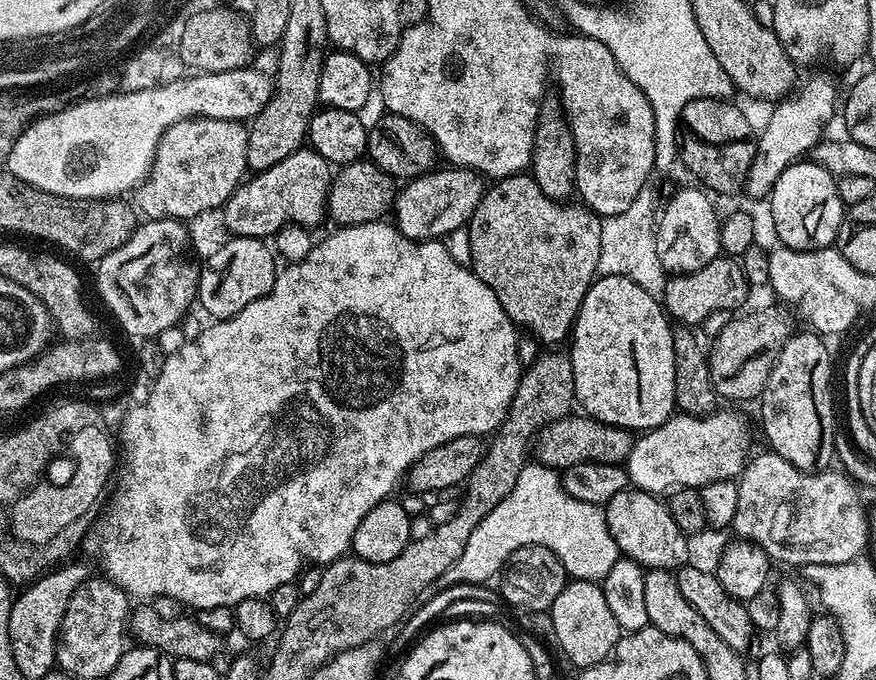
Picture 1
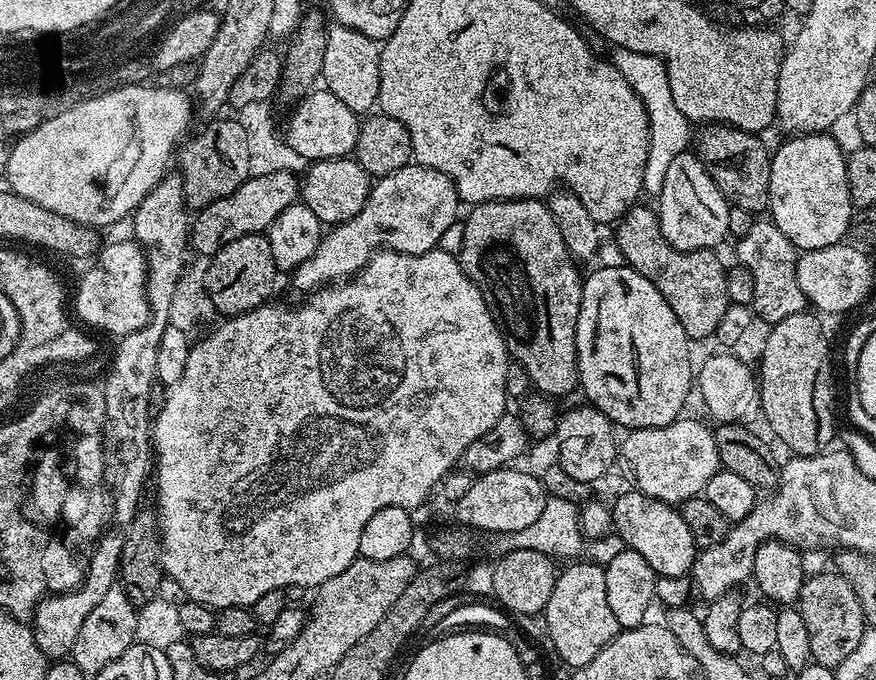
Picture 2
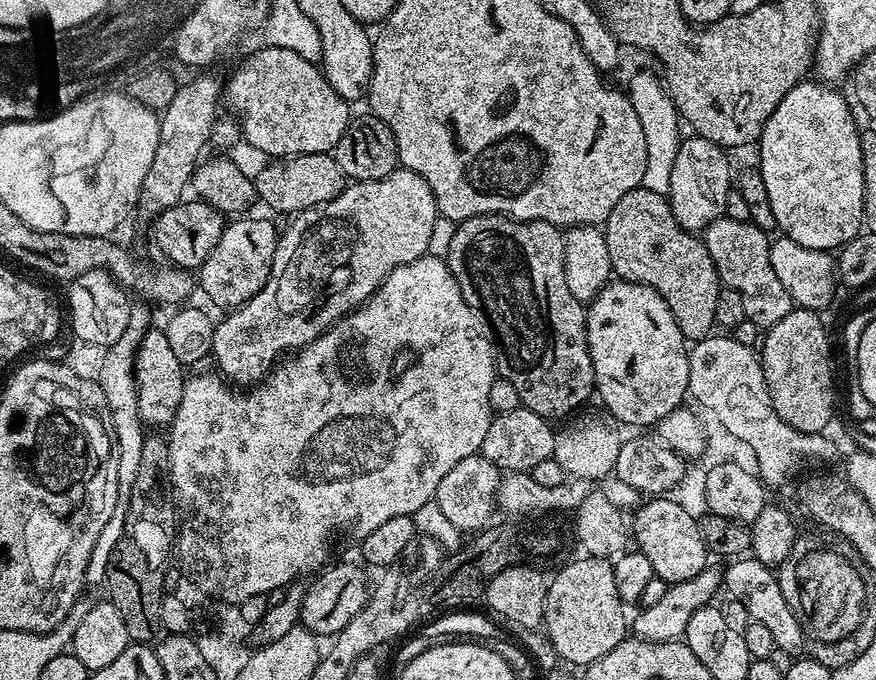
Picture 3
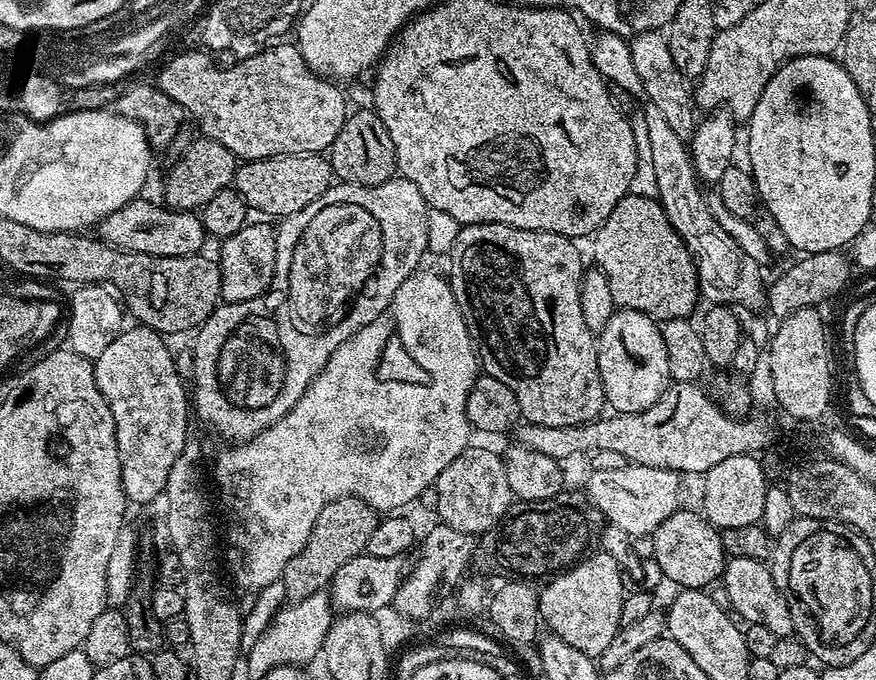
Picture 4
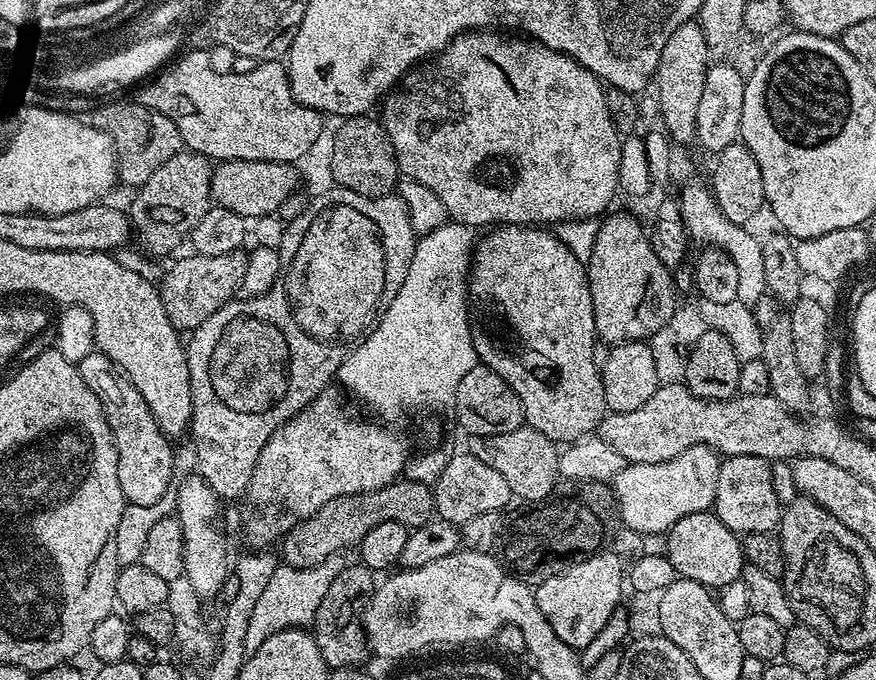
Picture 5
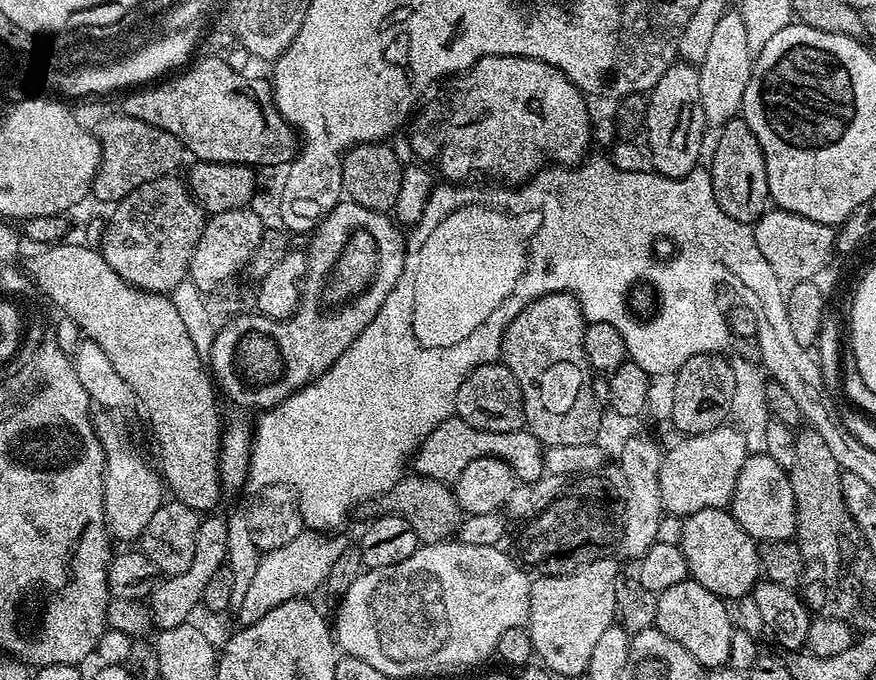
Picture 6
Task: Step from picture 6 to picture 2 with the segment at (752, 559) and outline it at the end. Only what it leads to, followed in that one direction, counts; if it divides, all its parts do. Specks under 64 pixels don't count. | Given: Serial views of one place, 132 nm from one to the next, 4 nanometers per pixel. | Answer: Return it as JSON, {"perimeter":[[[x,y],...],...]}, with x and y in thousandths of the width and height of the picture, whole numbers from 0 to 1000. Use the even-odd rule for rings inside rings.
{"perimeter":[[[713,721],[703,737],[697,737],[699,775],[702,787],[710,791],[713,806],[724,809],[742,826],[750,847],[784,849],[795,825],[797,810],[788,778],[779,762],[775,746],[740,731],[735,725]]]}

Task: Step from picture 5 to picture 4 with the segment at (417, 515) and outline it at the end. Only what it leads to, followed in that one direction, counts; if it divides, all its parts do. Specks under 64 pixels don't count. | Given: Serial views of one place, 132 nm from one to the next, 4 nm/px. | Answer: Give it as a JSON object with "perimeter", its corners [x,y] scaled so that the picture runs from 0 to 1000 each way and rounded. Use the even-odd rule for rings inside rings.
{"perimeter":[[[387,729],[385,735],[377,738],[368,750],[368,756],[363,756],[363,768],[358,768],[354,791],[349,791],[349,803],[345,803],[345,809],[336,815],[331,826],[326,826],[322,851],[328,881],[344,882],[373,866],[387,834],[394,832],[395,826],[419,807],[422,785],[427,785],[427,774],[432,774],[435,763],[435,754],[408,729]]]}

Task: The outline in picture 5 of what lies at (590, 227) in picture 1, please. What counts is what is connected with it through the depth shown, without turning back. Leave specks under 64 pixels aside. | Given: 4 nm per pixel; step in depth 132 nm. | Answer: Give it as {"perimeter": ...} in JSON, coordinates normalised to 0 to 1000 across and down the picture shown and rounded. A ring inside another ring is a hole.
{"perimeter":[[[581,329],[579,332],[566,332],[548,353],[548,360],[539,371],[539,394],[532,400],[532,428],[537,443],[537,465],[541,472],[539,476],[539,501],[547,534],[554,535],[564,550],[568,550],[591,579],[596,591],[596,603],[602,628],[623,638],[623,644],[636,650],[656,650],[675,643],[682,634],[692,609],[689,593],[689,556],[687,544],[678,538],[677,513],[683,501],[678,471],[678,450],[675,447],[675,429],[671,419],[671,401],[669,388],[663,378],[652,371],[639,353],[638,346],[630,347],[616,332],[595,332]]]}

